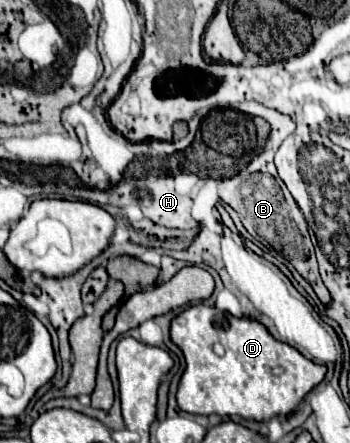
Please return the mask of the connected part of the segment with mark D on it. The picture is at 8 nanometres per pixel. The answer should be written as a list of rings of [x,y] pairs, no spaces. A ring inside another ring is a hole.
[[[204,303],[182,311],[172,321],[170,337],[186,357],[186,371],[176,399],[182,411],[196,415],[216,413],[220,417],[240,415],[244,419],[268,421],[274,415],[292,413],[326,375],[324,365],[316,365],[294,347],[276,341],[262,323],[248,317],[232,317]],[[214,343],[224,345],[226,353],[216,355]],[[274,367],[282,367],[282,373],[274,375]]]

